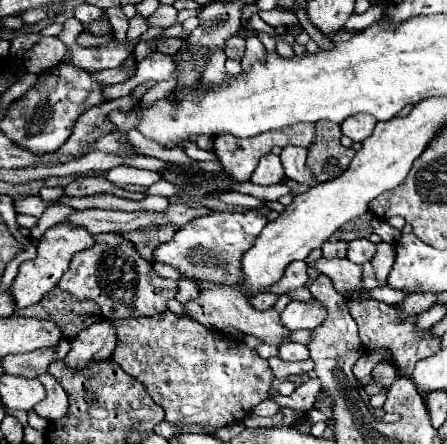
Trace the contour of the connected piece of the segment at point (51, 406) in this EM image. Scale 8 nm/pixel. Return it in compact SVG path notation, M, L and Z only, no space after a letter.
M56 380L54 386L44 386L46 388L46 398L36 404L33 408L34 412L40 416L40 418L46 418L46 420L58 420L62 416L68 414L68 400L66 400L66 392L64 388L60 386L60 382Z

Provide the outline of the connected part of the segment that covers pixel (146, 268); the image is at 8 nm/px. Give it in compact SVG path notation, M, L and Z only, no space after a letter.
M98 234L94 238L96 244L82 250L82 268L68 270L58 286L80 300L92 298L102 308L106 320L156 316L166 312L168 300L178 292L178 282L160 278L152 270L152 264L136 252L134 244L120 234Z

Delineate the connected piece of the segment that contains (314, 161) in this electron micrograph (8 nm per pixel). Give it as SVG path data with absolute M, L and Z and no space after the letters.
M318 122L316 124L318 138L308 148L308 168L316 174L318 182L338 178L354 158L352 148L344 148L340 144L340 126L334 122Z

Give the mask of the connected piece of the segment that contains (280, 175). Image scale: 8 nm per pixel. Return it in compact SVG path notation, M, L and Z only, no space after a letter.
M266 154L260 160L260 164L254 170L250 180L256 182L256 184L262 184L262 186L270 186L270 184L282 182L284 180L284 168L280 164L280 158L276 154Z

